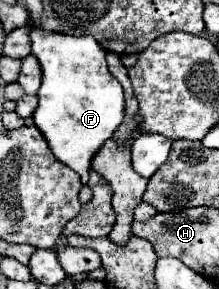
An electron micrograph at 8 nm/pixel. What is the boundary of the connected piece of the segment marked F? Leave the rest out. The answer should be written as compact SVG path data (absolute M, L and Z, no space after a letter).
M30 28L32 54L42 66L38 108L32 118L46 138L58 162L72 168L88 182L88 170L96 152L118 130L124 118L124 94L120 82L110 74L106 50L92 36L66 36Z

